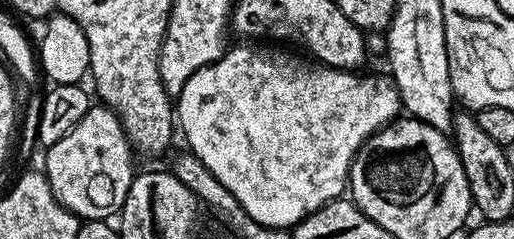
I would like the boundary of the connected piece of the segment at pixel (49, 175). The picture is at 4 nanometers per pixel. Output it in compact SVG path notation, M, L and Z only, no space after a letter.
M91 105L80 124L56 140L56 144L45 147L44 154L44 173L52 188L52 196L56 196L65 210L80 220L92 222L113 219L113 214L115 217L121 211L136 173L135 155L121 120L106 106Z

